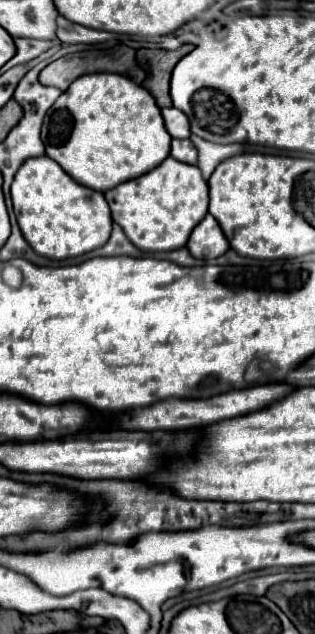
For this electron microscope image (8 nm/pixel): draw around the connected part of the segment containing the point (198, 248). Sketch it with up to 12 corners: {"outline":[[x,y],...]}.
{"outline":[[207,215],[191,233],[187,249],[195,259],[221,257],[229,243]]}

